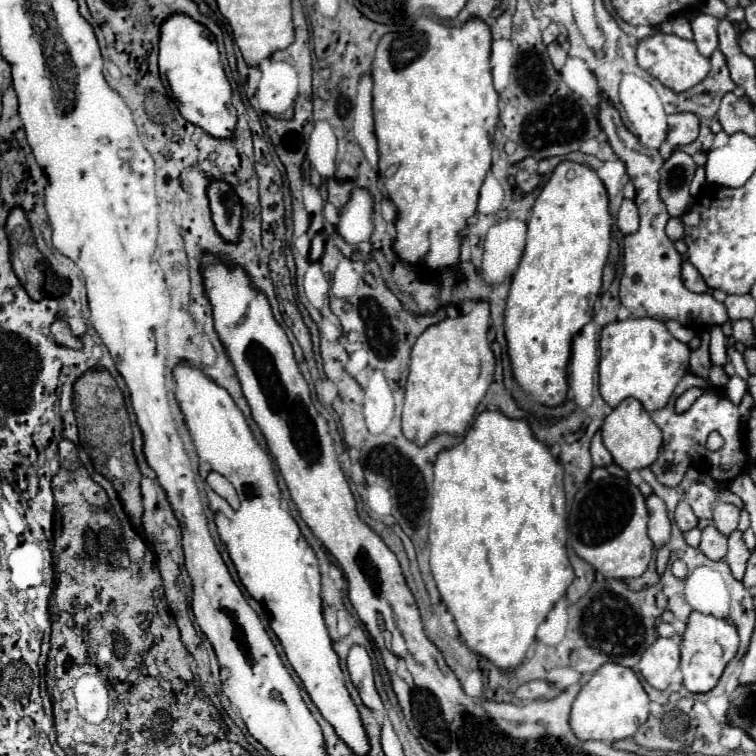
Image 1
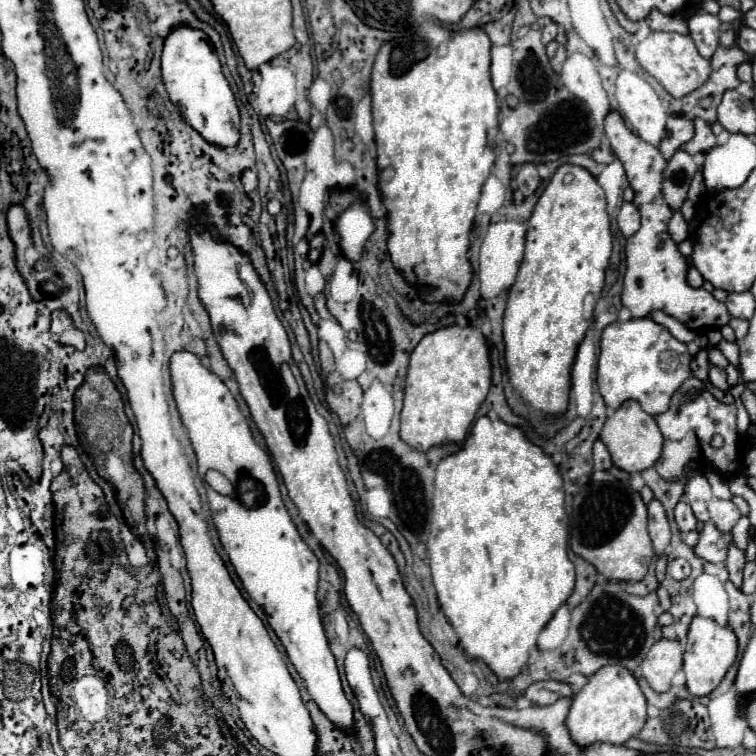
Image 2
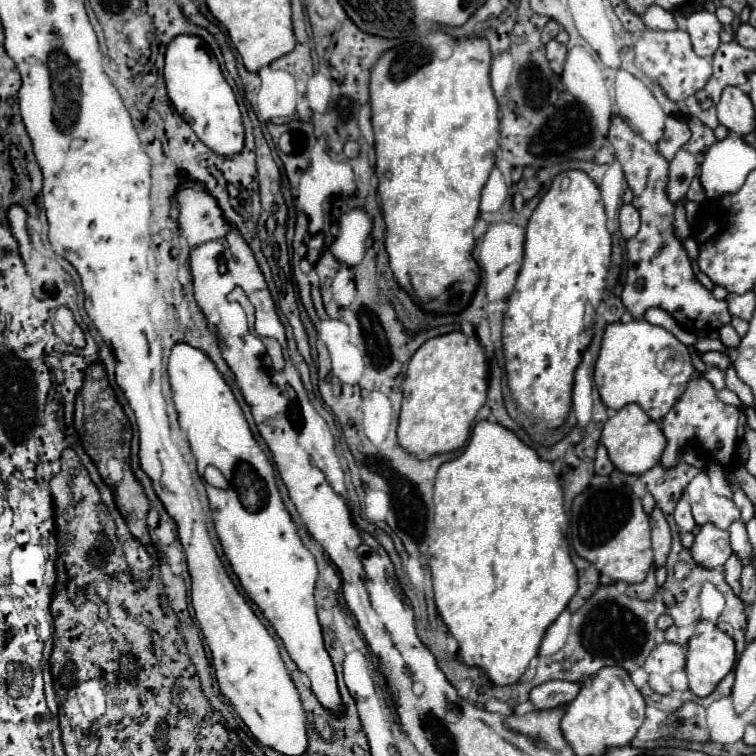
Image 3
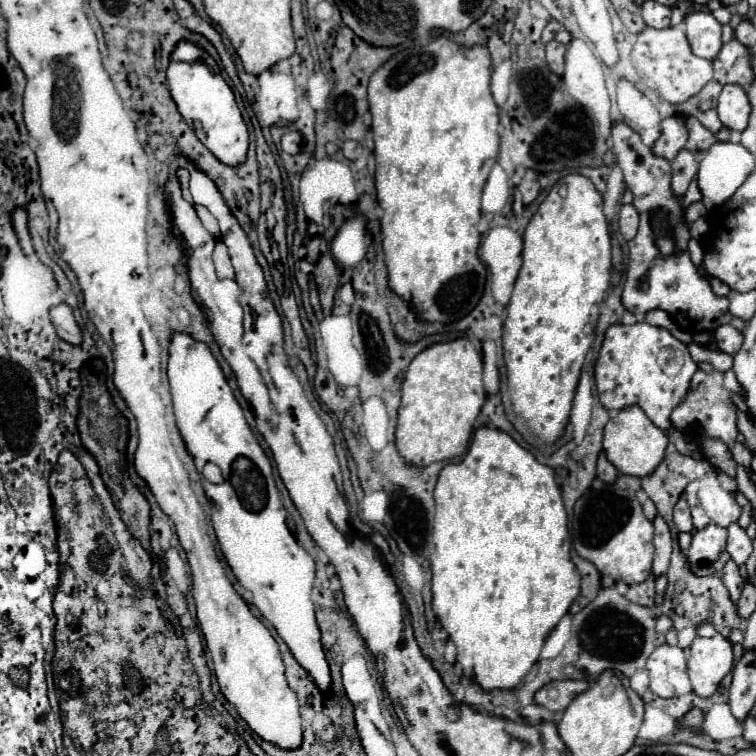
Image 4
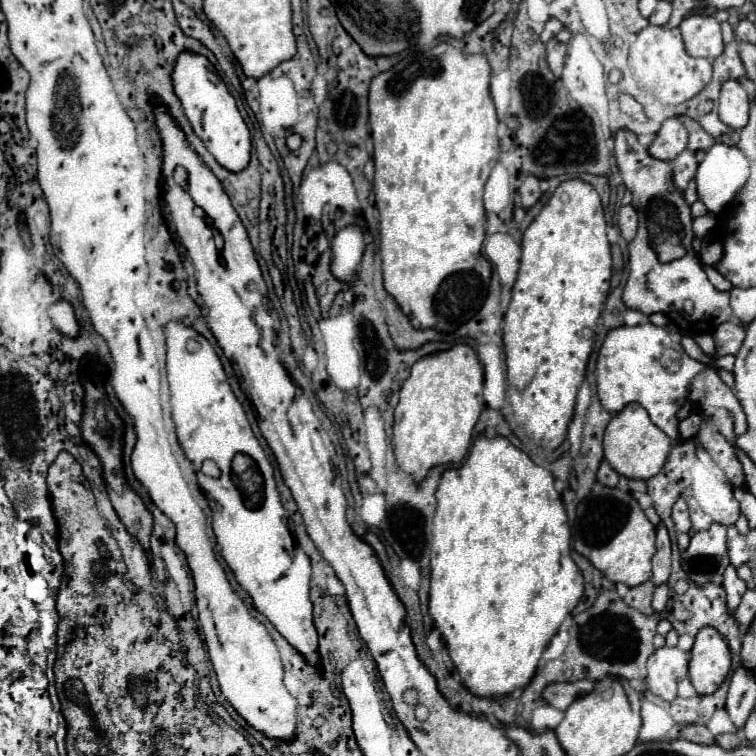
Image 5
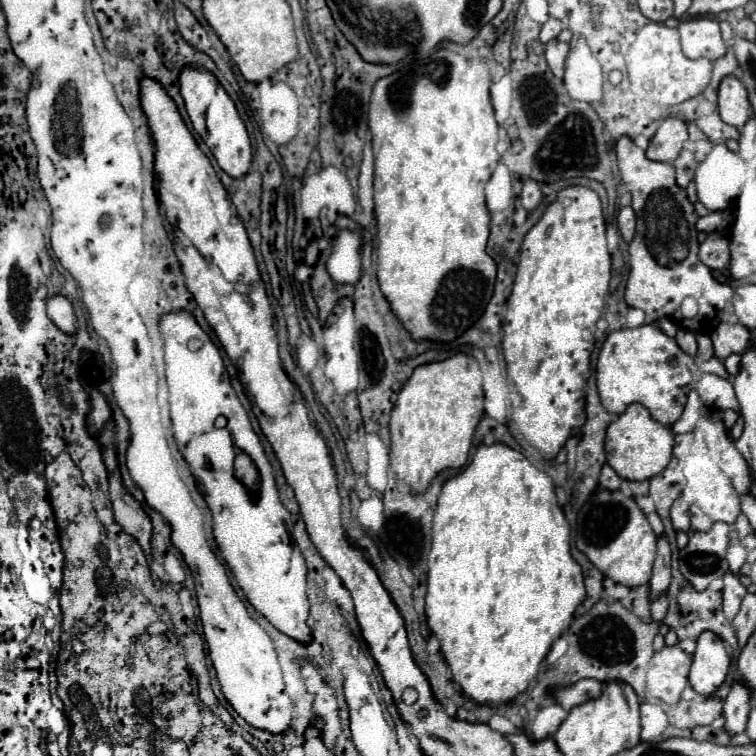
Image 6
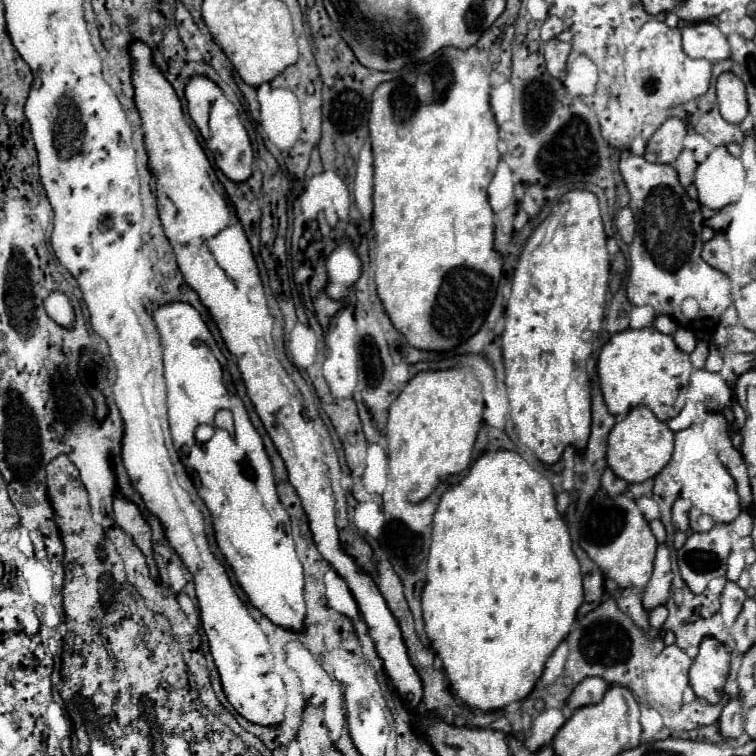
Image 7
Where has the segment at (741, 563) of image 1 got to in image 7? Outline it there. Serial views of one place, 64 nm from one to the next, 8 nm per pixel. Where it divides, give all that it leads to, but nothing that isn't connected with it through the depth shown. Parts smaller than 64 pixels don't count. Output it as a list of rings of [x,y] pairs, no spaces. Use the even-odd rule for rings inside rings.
[[[726,582],[724,590],[722,590],[722,618],[724,618],[724,624],[730,628],[734,618],[740,614],[742,610],[742,604],[746,600],[746,592],[736,584],[736,582]]]

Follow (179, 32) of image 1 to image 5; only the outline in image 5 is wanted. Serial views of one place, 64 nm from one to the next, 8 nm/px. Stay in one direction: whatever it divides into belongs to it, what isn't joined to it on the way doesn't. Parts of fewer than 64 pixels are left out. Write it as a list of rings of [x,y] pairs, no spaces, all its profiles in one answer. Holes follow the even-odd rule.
[[[190,50],[180,52],[180,56],[176,58],[176,68],[172,70],[172,86],[196,136],[202,142],[206,142],[208,152],[226,170],[238,172],[246,168],[246,164],[250,162],[250,146],[252,146],[250,132],[236,108],[236,100],[228,92],[224,80],[216,74],[214,64],[206,56],[200,56],[196,52]]]

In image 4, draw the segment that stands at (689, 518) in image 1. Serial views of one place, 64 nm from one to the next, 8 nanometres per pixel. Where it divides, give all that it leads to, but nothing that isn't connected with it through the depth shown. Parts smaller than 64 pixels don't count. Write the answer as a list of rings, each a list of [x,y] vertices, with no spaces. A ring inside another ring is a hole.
[[[682,496],[674,508],[674,524],[680,532],[692,532],[692,516],[690,516],[690,508],[688,508],[688,502],[686,498]]]

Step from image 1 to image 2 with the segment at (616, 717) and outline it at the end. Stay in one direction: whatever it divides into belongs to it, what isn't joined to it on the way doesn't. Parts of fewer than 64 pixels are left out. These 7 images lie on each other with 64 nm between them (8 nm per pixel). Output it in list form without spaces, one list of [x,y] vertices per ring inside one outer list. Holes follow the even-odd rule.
[[[608,664],[600,668],[594,676],[590,676],[588,684],[574,696],[566,726],[572,740],[580,746],[588,746],[592,742],[624,744],[628,738],[636,736],[642,730],[646,720],[646,696],[642,694],[634,674],[624,666]]]

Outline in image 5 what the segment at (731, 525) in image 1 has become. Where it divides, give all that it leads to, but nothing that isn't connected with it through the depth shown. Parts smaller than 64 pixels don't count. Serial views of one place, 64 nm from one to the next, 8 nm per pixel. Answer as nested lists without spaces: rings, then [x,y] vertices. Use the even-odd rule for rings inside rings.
[[[700,462],[694,464],[692,470],[696,470],[692,490],[700,508],[718,524],[734,524],[740,516],[740,504],[734,498],[732,488],[726,484],[724,476],[718,476]]]

